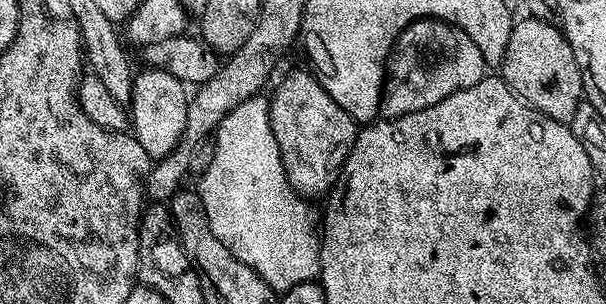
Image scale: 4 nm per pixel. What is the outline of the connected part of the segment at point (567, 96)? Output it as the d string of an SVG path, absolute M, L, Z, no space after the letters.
M536 19L524 20L518 20L513 26L505 59L499 66L500 76L530 109L552 121L572 122L583 100L581 88L587 85L579 63L575 63L575 55L565 34L556 24Z

